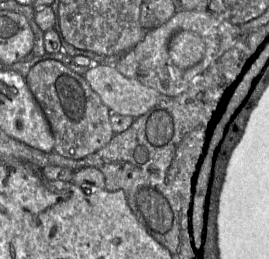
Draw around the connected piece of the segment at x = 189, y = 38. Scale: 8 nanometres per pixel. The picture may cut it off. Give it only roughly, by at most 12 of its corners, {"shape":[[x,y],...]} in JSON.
{"shape":[[176,31],[168,42],[175,66],[188,69],[204,56],[202,37]]}

